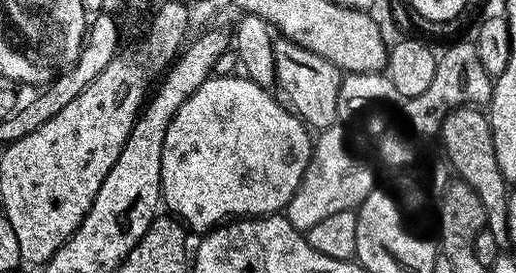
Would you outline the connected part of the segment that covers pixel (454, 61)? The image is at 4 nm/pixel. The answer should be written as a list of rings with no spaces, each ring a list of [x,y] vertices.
[[[455,40],[446,50],[441,50],[436,67],[436,76],[421,95],[405,98],[402,117],[406,120],[406,129],[414,137],[439,136],[442,121],[447,115],[462,106],[486,107],[490,104],[494,78],[484,71],[484,63],[480,63],[480,55],[476,51],[473,40]]]

